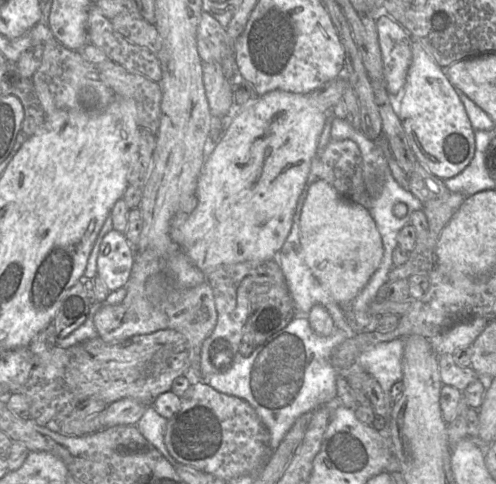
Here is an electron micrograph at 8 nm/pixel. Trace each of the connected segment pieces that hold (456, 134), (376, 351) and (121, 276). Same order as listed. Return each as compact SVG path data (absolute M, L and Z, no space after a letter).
M413 38L411 50L405 86L393 97L399 99L395 101L395 113L418 162L440 179L452 178L462 172L474 156L475 130L445 69L438 66Z
M398 337L390 342L383 342L373 347L372 349L361 353L354 361L357 367L364 369L367 373L373 376L385 394L389 394L391 387L398 381L402 381L402 357L404 352L406 337Z
M112 229L102 239L97 257L97 275L110 291L125 287L135 259L135 248L125 234Z

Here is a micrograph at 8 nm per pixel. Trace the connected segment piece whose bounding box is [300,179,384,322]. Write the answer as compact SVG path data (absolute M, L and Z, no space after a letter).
M318 179L309 186L302 206L300 243L307 265L321 285L344 309L351 322L350 304L378 269L384 254L382 238L370 211L360 204L346 200L328 182Z

